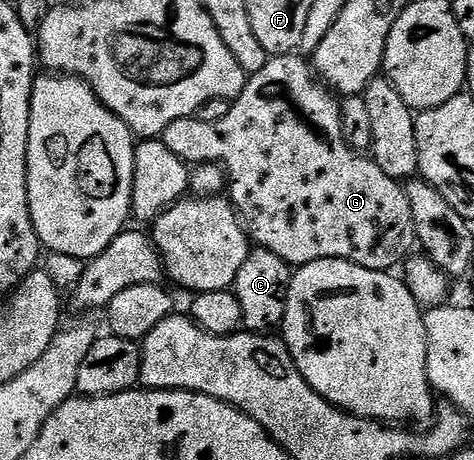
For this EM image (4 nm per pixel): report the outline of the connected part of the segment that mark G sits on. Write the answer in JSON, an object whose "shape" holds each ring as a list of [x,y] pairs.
{"shape":[[[299,55],[270,58],[264,72],[248,76],[247,86],[241,91],[239,97],[230,102],[230,109],[224,118],[217,119],[217,123],[201,123],[198,116],[177,119],[169,123],[169,127],[165,127],[161,140],[165,143],[165,147],[169,147],[169,151],[173,151],[173,155],[186,161],[188,166],[222,165],[227,172],[229,200],[235,206],[235,212],[238,213],[239,220],[243,222],[248,238],[258,248],[268,249],[273,255],[285,259],[287,265],[298,267],[321,259],[345,259],[349,263],[366,269],[394,270],[394,265],[402,266],[406,262],[409,254],[417,245],[413,211],[409,211],[407,190],[400,182],[385,175],[385,171],[381,171],[381,167],[377,167],[377,163],[370,156],[362,157],[361,154],[351,150],[351,145],[347,142],[346,135],[343,134],[343,113],[339,110],[338,103],[335,102],[336,94],[319,80],[314,68],[308,62],[306,65],[302,59],[304,60]]]}

